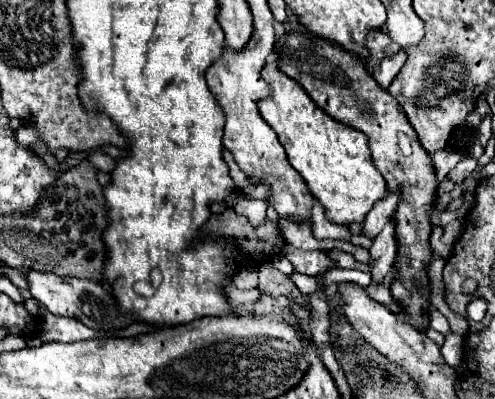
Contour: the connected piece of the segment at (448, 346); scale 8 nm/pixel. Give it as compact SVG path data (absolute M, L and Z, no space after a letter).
M448 332L442 346L442 354L450 366L458 366L462 362L462 336L456 332Z

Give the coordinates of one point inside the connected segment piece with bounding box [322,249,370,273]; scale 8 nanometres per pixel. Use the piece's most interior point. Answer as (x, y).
(347, 261)

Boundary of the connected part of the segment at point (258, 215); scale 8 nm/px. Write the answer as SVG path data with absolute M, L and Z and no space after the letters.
M232 192L232 194L228 196L226 204L228 204L228 206L232 204L232 208L234 208L236 212L244 214L254 226L258 226L258 224L264 222L264 218L266 218L266 206L268 206L268 204L266 204L264 200L250 200L250 198L240 196L240 192Z

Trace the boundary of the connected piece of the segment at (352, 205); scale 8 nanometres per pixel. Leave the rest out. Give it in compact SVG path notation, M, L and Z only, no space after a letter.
M266 64L262 78L272 86L274 94L258 104L260 114L278 134L278 140L288 154L288 162L304 178L312 196L324 206L326 218L340 226L362 222L372 204L376 204L380 196L386 196L386 182L372 164L366 136L326 116L326 112L306 96L300 84L284 76L276 64Z

